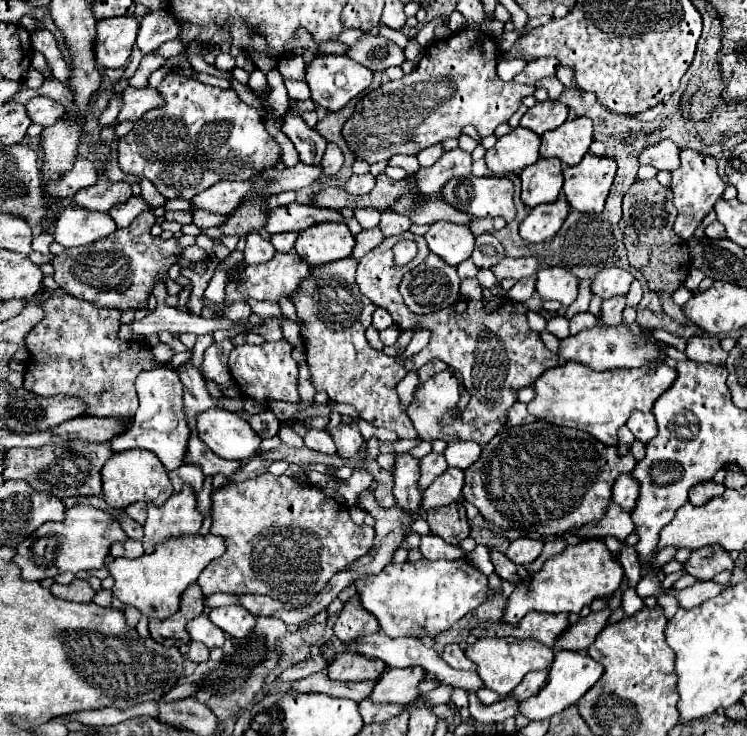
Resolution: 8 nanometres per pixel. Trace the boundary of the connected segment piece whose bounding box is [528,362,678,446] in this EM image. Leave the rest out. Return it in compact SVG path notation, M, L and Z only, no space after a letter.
M566 362L564 366L556 366L546 370L536 382L536 398L528 404L528 412L534 414L536 418L548 420L556 426L568 426L568 428L580 428L588 434L594 434L594 438L598 438L602 444L608 446L616 446L616 432L620 426L626 424L626 420L630 418L630 414L634 410L640 412L650 412L654 402L660 398L660 394L664 394L676 380L676 370L670 368L666 362L658 364L654 372L650 372L648 368L616 368L616 370L604 370L604 372L596 372L590 366L578 364L578 362Z

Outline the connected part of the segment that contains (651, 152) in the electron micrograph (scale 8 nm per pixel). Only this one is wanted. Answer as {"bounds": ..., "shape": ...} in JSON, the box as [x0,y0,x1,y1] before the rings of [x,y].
{"bounds":[640,140,680,172],"shape":[[[670,140],[658,142],[654,146],[648,146],[640,154],[640,164],[650,164],[658,170],[672,172],[676,170],[676,166],[680,166],[680,148]]]}

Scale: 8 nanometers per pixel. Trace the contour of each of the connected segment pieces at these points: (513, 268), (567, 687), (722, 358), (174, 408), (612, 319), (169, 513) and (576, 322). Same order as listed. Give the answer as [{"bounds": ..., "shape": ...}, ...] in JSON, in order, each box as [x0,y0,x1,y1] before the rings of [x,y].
[{"bounds":[490,258,538,296],"shape":[[[504,258],[500,260],[496,266],[490,268],[496,276],[496,284],[492,286],[492,294],[494,296],[502,296],[502,286],[500,282],[504,278],[514,278],[514,280],[520,280],[520,278],[526,278],[526,276],[534,276],[538,272],[538,262],[536,258]]]},{"bounds":[520,650,604,720],"shape":[[[568,650],[556,652],[556,658],[554,658],[554,664],[550,666],[546,684],[540,688],[538,694],[520,702],[520,714],[526,716],[528,720],[548,720],[548,718],[552,718],[554,714],[558,714],[558,712],[566,710],[568,706],[576,704],[600,680],[602,672],[604,672],[604,666],[598,664],[596,660],[592,660],[586,652],[568,652]]]},{"bounds":[686,336,728,366],"shape":[[[694,336],[688,340],[686,356],[688,360],[694,360],[694,362],[708,362],[708,364],[724,366],[728,354],[720,348],[720,338],[716,340],[710,336]]]},{"bounds":[110,366,190,472],"shape":[[[160,366],[148,372],[142,372],[136,378],[136,390],[138,390],[138,400],[140,406],[136,410],[134,422],[122,432],[120,436],[110,440],[110,450],[112,452],[124,452],[130,448],[144,448],[154,452],[164,468],[170,472],[178,466],[182,466],[186,450],[188,450],[188,438],[190,438],[190,428],[186,424],[184,416],[184,404],[182,404],[182,382],[176,374],[174,368]]]},{"bounds":[600,296,626,326],"shape":[[[616,296],[610,300],[604,300],[600,306],[600,322],[606,326],[618,326],[622,322],[622,310],[624,310],[626,298]]]},{"bounds":[144,484,204,552],"shape":[[[184,484],[178,494],[172,494],[164,506],[148,506],[148,520],[144,524],[144,552],[152,552],[158,542],[166,538],[180,538],[198,534],[204,516],[196,510],[196,494],[192,486]]]},{"bounds":[570,312,598,334],"shape":[[[582,312],[582,314],[576,314],[572,320],[570,320],[570,334],[578,334],[582,330],[588,330],[592,326],[598,324],[598,318],[590,312]]]}]

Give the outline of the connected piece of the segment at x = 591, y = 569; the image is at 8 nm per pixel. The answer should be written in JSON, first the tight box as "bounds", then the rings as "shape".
{"bounds":[502,540,624,624],"shape":[[[588,540],[588,542],[580,542],[576,546],[568,546],[562,554],[548,558],[548,562],[544,562],[542,570],[538,570],[536,574],[530,574],[528,584],[522,584],[522,582],[516,584],[514,592],[510,594],[510,598],[506,602],[502,620],[508,624],[516,624],[532,610],[556,612],[556,614],[558,612],[580,614],[580,610],[584,606],[588,606],[592,600],[596,600],[596,598],[608,600],[612,596],[612,592],[618,590],[618,586],[624,578],[622,574],[624,574],[624,570],[620,566],[620,562],[612,560],[612,554],[602,540]]]}

